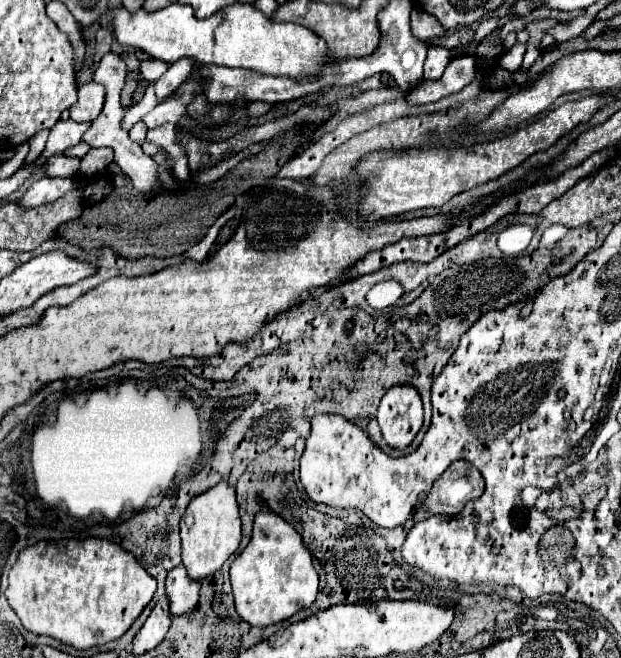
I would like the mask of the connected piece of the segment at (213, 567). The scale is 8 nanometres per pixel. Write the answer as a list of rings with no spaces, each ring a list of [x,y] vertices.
[[[220,482],[218,486],[196,496],[182,516],[180,536],[182,536],[182,564],[192,580],[200,582],[210,574],[214,574],[216,570],[220,570],[222,564],[238,550],[240,544],[240,516],[234,488],[230,488],[226,482]]]

